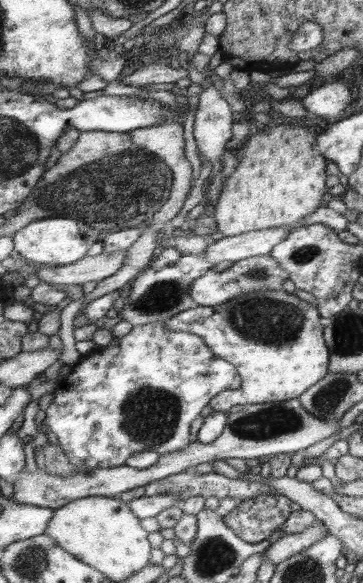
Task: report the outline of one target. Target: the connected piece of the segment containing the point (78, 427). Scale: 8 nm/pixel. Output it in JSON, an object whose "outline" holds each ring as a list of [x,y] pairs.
{"outline":[[[151,322],[133,327],[127,336],[122,337],[119,342],[111,342],[108,346],[98,347],[88,355],[80,358],[79,361],[71,366],[71,373],[65,378],[60,378],[53,394],[51,404],[47,406],[45,424],[49,426],[54,436],[59,439],[60,447],[68,459],[68,462],[74,466],[87,466],[90,470],[93,468],[116,468],[126,466],[129,456],[137,452],[157,452],[159,455],[172,454],[179,450],[184,450],[191,443],[191,422],[201,416],[201,410],[209,404],[209,400],[216,397],[217,394],[224,393],[225,390],[236,390],[241,385],[241,378],[236,371],[236,367],[229,363],[227,359],[218,358],[209,349],[204,338],[189,334],[187,332],[173,332],[169,330],[162,322]]]}

